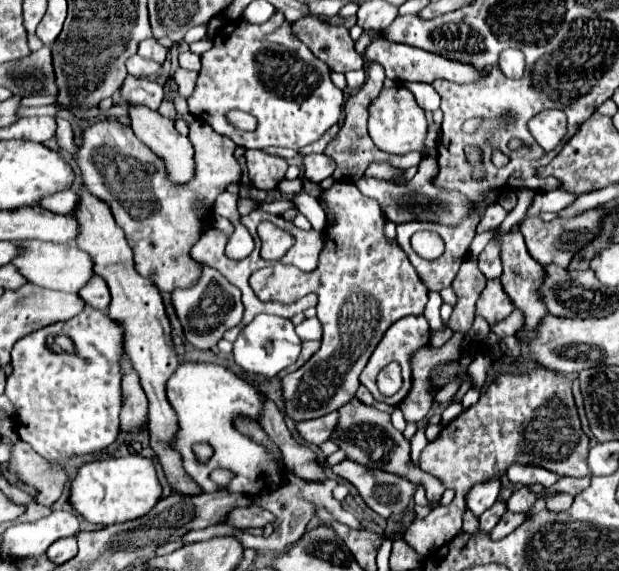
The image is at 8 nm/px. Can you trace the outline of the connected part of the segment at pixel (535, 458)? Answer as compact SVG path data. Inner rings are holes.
M534 365L526 371L502 371L494 375L494 381L482 389L482 395L476 405L468 407L464 413L460 413L454 421L444 425L440 435L430 441L422 453L420 453L420 469L436 475L446 489L454 491L454 501L446 507L432 509L428 517L416 519L408 531L404 533L404 541L410 543L420 555L430 555L444 547L450 539L454 539L462 531L462 517L466 513L466 495L476 483L486 483L490 479L502 479L502 475L508 471L510 465L532 465L542 467L558 475L590 475L590 469L586 465L588 457L588 445L590 439L582 431L578 409L572 395L572 381L566 375L560 375L556 371L550 371L546 367Z

